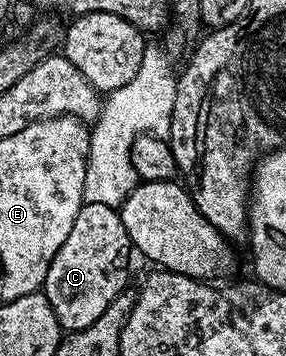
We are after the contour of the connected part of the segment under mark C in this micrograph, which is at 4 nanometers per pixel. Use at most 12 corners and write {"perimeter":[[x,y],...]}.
{"perimeter":[[83,204],[50,261],[46,299],[83,330],[127,289],[121,213]]}

